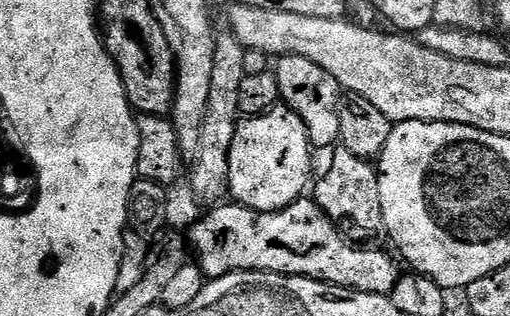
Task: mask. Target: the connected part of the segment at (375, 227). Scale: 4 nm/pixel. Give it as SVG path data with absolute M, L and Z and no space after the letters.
M342 146L334 149L335 157L323 177L313 184L313 199L321 211L326 212L332 220L347 223L346 231L360 232L363 236L375 236L384 231L381 214L381 186L376 165L369 160L357 158L357 154L349 154Z

